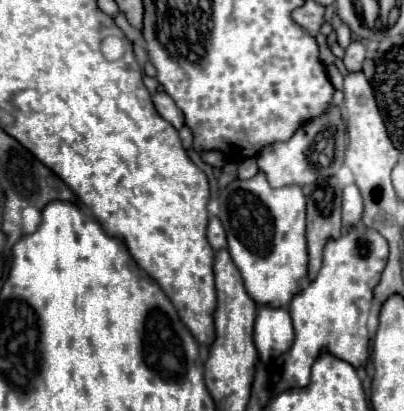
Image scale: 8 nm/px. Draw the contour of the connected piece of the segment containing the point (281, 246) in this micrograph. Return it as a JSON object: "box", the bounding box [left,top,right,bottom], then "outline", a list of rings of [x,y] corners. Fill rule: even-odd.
{"box":[219,172,307,308],"outline":[[[259,172],[249,180],[233,180],[219,194],[219,218],[227,232],[227,250],[239,268],[247,294],[257,306],[271,304],[273,308],[285,308],[303,290],[307,278],[307,242],[305,242],[305,196],[299,186],[271,188]]]}

